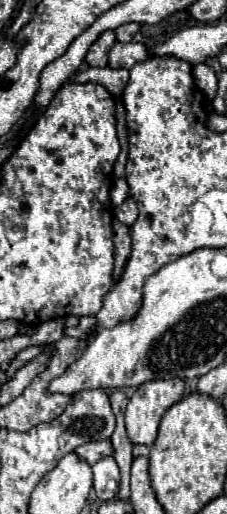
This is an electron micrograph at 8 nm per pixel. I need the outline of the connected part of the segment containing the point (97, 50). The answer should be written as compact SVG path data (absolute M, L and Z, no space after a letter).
M104 31L88 49L88 55L86 55L86 61L88 65L92 67L104 67L106 65L106 53L108 49L116 43L116 35L114 31Z

